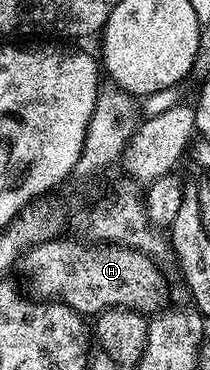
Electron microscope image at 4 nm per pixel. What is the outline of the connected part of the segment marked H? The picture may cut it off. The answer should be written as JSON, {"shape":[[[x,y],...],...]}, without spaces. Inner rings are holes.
{"shape":[[[55,239],[38,243],[31,249],[25,250],[18,261],[18,269],[24,272],[31,292],[37,298],[46,301],[61,301],[69,305],[75,313],[95,315],[103,309],[133,309],[145,315],[155,314],[165,308],[168,297],[168,281],[159,269],[157,262],[147,253],[136,249],[128,249],[124,245],[106,245],[103,243],[83,243],[75,245],[72,241]]]}

